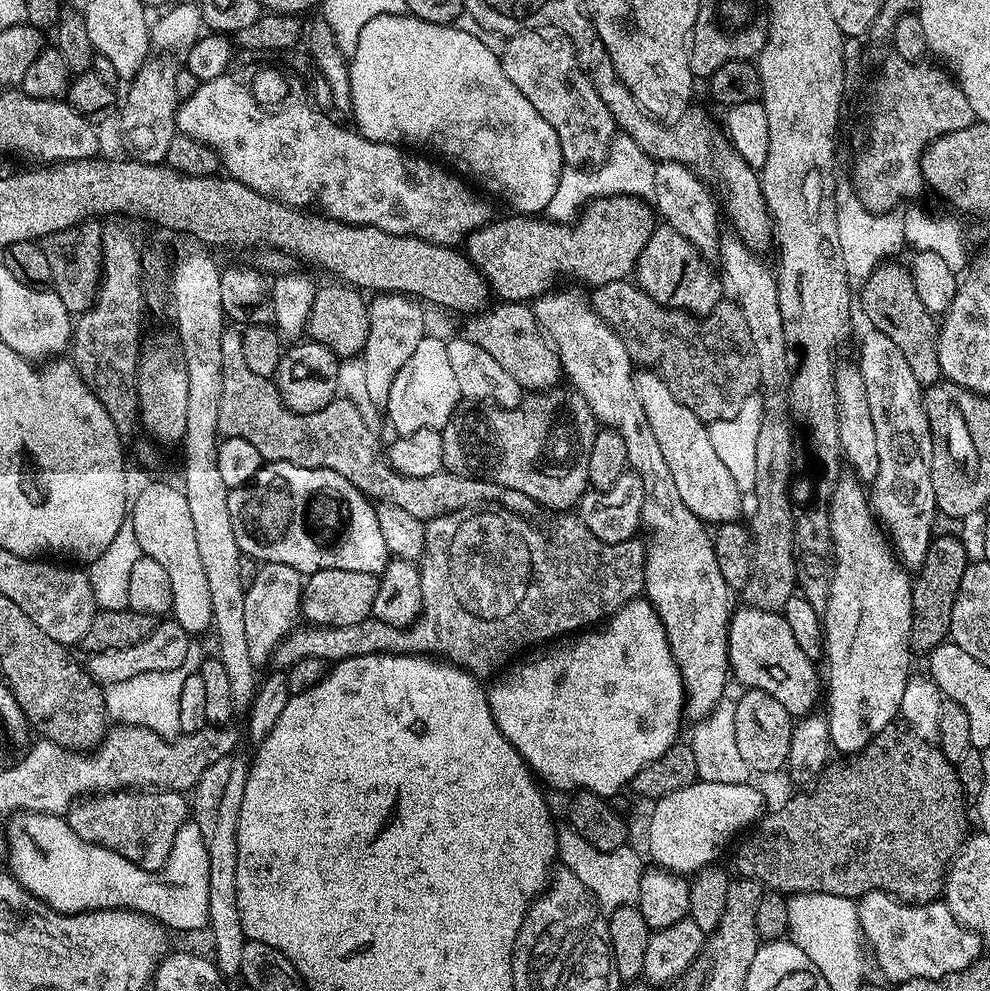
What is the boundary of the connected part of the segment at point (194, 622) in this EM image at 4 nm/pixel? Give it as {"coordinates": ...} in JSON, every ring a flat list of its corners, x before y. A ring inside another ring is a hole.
{"coordinates":[[148,484,140,493,135,493,130,504,130,523,134,530,134,538,138,538,138,546,142,556,154,558,154,562,166,570,166,578,170,578,172,591,171,615,189,634,204,632,213,627,210,587,207,585,206,573,203,570,201,555,198,554,194,538,193,519,190,518,189,503,179,487,171,488,168,484]]}

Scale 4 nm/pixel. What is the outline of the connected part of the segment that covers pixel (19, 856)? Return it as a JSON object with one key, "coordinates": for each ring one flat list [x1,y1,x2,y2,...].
{"coordinates":[[17,812,9,820,12,821,6,825,8,834,7,867,10,869,14,879,17,880,31,896,38,898,43,904,48,905,49,908,52,908,56,912,97,912,99,908,122,908,130,912,141,912,143,916,150,916,154,920,159,920,161,924,174,932,175,930,198,930,207,927,209,918,210,860,207,837,202,834,202,830,199,829,197,823,189,820,179,827,178,833,174,836,170,857,168,857,159,871,151,872,150,870,142,870,138,866,134,866,134,862,130,862,130,858,122,858,122,854,118,854,114,850,106,850,102,846,91,844,82,838,78,838,78,834,74,834,74,830,69,826,67,819,65,819,63,815,51,816,45,812]]}

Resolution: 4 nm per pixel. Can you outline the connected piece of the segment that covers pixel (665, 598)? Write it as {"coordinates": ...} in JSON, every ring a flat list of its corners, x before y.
{"coordinates":[[564,288,561,292,549,290,539,297,534,304,537,322,545,336,548,337,556,355,560,358,563,375,570,379,571,387,586,398,590,410,596,415,597,421,604,428,613,428,622,434,622,442,626,442,626,458,628,467,642,478,642,514,640,522,643,531,648,531,646,555,644,558,644,591,643,595,656,608,662,626,666,630,666,638,670,650,676,659,678,670,684,683,684,711,687,719,703,722,714,710,719,700,725,699,724,687,730,684,728,667,728,595,730,589,726,578,722,578,722,570,718,570,718,562,714,558,712,536,705,521,699,520,693,512,678,498,678,488,670,478,669,467,662,458,662,450,654,439,654,430,650,430,650,422,646,422,646,410,642,410,642,402,638,398,638,390,634,386,634,365,620,335,593,310,589,297,572,288]]}

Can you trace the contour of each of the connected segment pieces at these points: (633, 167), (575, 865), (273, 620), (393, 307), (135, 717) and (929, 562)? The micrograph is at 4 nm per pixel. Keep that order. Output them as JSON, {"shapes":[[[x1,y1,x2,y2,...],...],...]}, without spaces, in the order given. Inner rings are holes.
{"shapes":[[[618,134,612,139,612,145,603,164,593,170,565,166,560,172,558,190,554,190,554,198,550,198,546,209,547,219,556,224,567,224,575,221,594,200,605,200,607,196,651,197,654,190,654,174,657,161,634,142,626,134]],[[562,822,557,825,557,859,563,867,575,874,575,877,586,886,588,892,595,897,596,903,606,912,627,907,639,899,644,862,632,847,633,845,627,844,618,850,600,851,574,831,570,824]],[[261,563,257,570,257,578,246,587,245,618,247,648,250,659,256,666,267,665,272,651,284,641,285,636,297,627,300,610,300,593,302,576,294,570,294,566]],[[380,294,376,301,368,304,369,330,366,334,366,346,362,359,366,368,366,387,370,399,377,406,387,405,390,386,394,386,394,378,398,378,398,370,406,366,410,354,422,342,426,335,424,328,424,312,415,299,403,294]],[[189,643,186,662,174,670,165,672,143,672,138,678,130,678,126,682,107,685,104,694,104,708,116,724,133,724,154,730,154,734,165,738,175,738,181,735,178,726,178,694,182,694,182,682,190,678,190,674,199,672,200,662,205,659,206,652]],[[937,535,926,550,926,558,912,580,912,650,927,654,950,636,950,614,954,614,954,598,970,563,964,544,956,536]]]}

